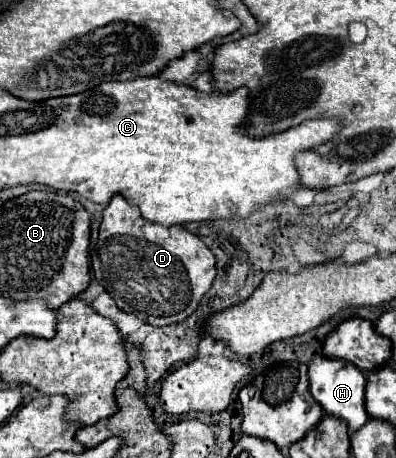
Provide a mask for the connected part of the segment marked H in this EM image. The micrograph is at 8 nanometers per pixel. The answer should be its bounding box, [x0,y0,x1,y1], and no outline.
[309,356,369,432]

